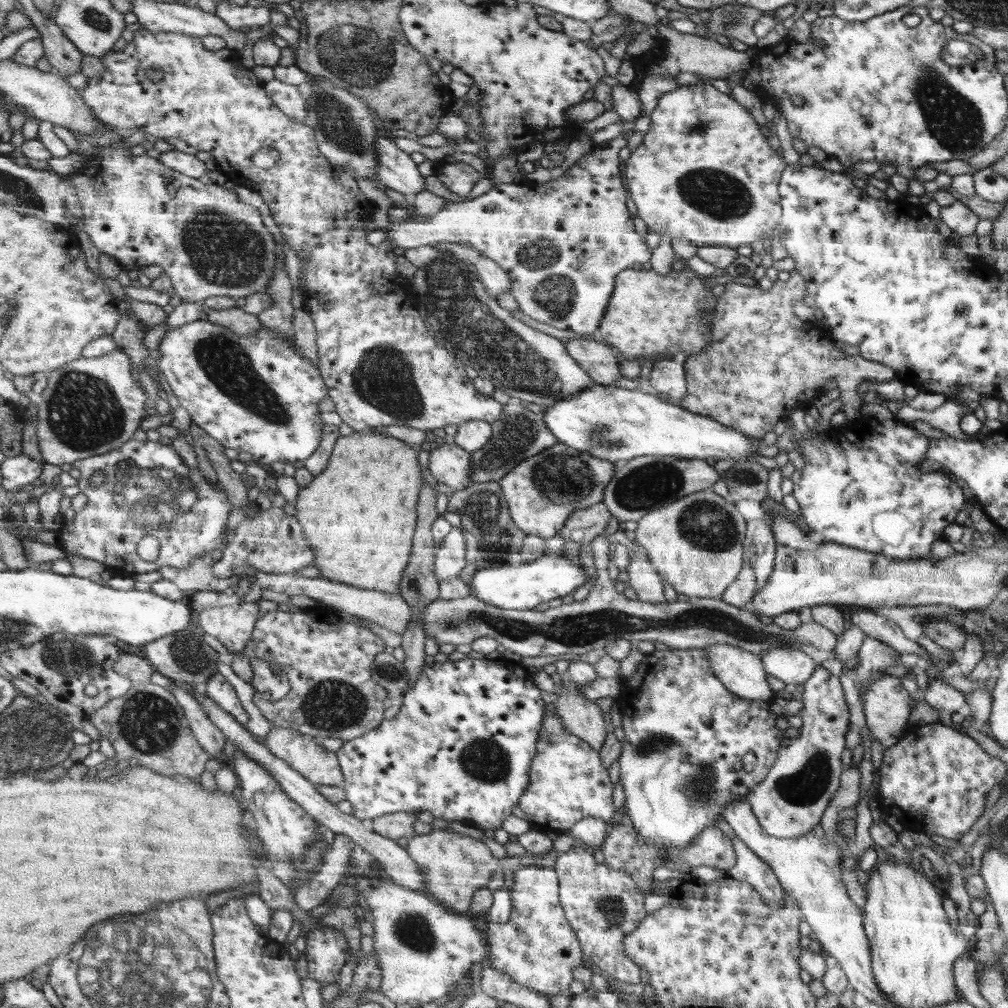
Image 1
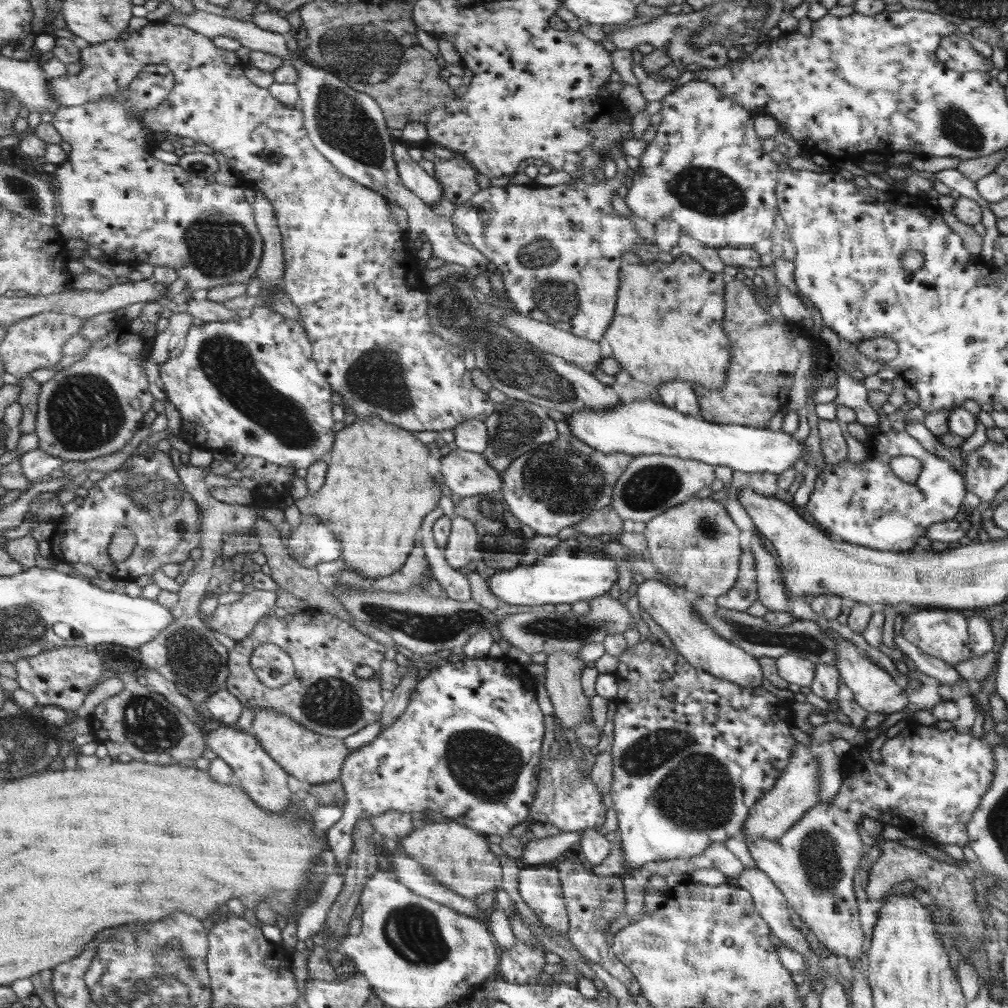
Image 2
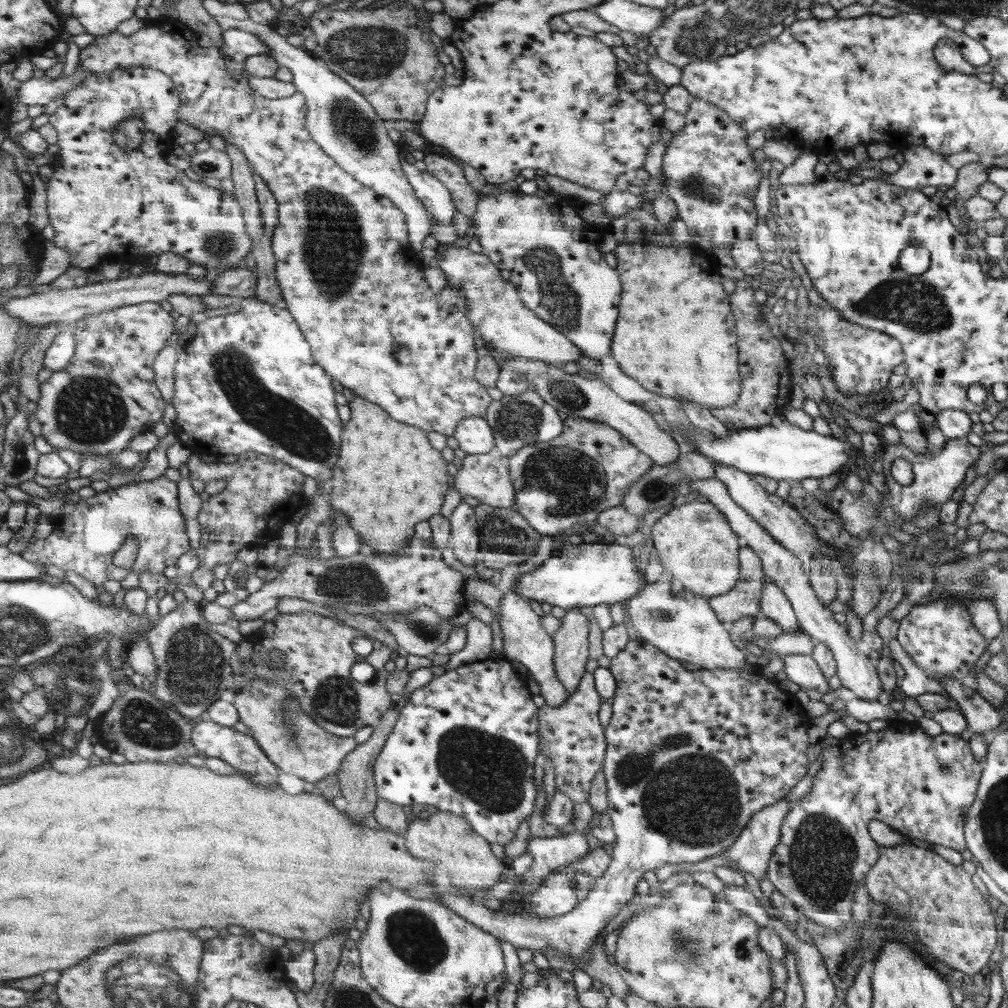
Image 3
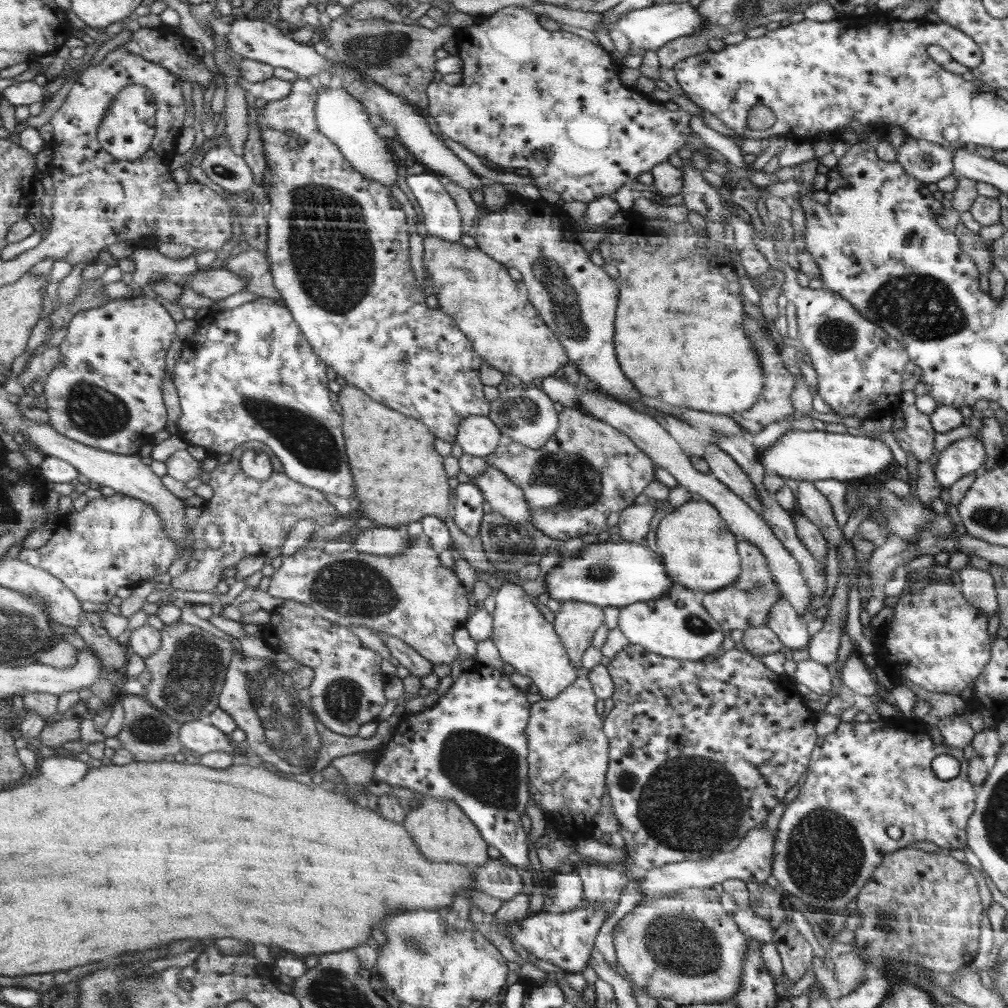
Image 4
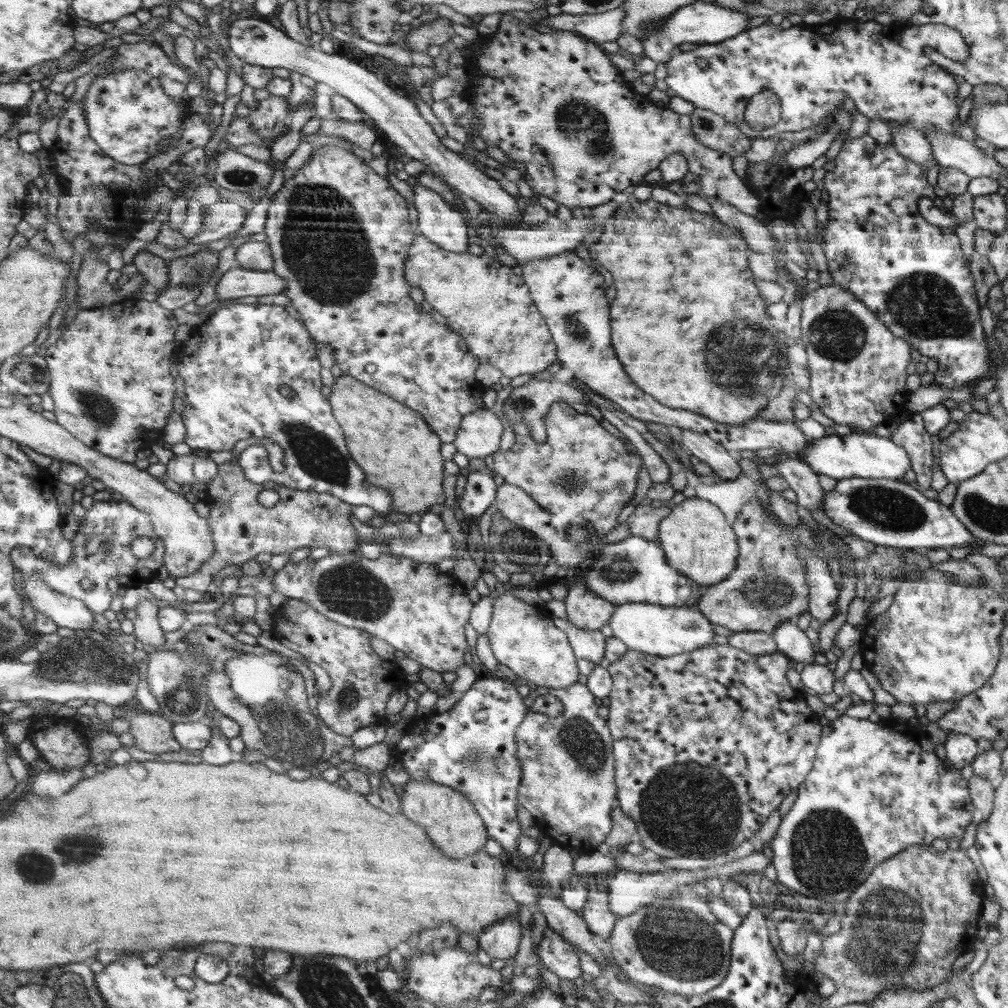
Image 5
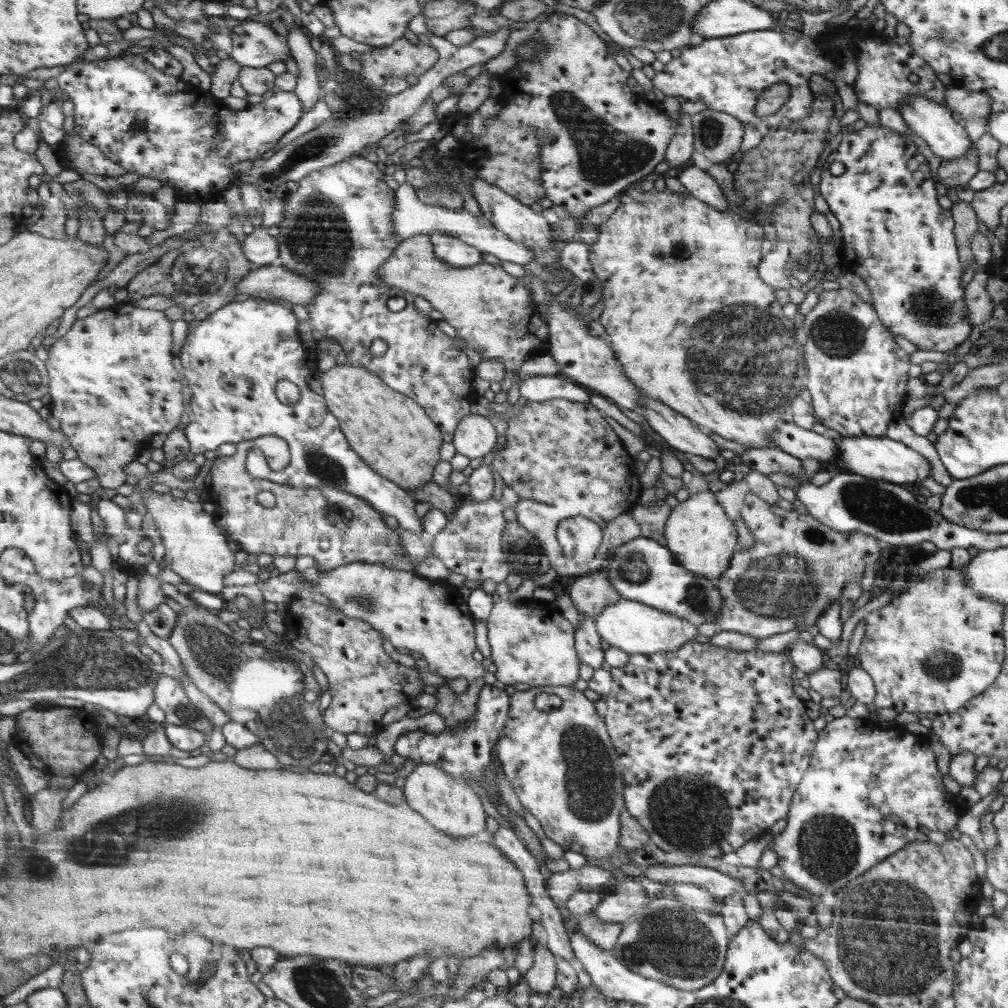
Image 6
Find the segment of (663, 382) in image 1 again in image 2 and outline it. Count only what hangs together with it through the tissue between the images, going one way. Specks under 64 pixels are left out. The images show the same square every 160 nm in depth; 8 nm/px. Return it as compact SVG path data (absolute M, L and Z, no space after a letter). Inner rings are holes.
M674 379L661 384L656 389L666 407L682 412L686 416L702 417L700 416L698 397L693 391L694 387L689 382Z

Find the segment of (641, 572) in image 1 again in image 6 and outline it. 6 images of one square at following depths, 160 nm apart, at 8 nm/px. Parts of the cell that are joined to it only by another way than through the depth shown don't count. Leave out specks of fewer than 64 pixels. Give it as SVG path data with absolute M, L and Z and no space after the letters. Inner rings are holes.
M621 599L619 602L606 607L598 618L594 619L596 630L602 640L606 640L610 647L624 650L629 656L632 654L655 654L663 651L674 651L690 643L690 640L696 638L696 626L692 622L688 622L685 618L678 618L677 615L668 614L660 610L647 606L634 600Z

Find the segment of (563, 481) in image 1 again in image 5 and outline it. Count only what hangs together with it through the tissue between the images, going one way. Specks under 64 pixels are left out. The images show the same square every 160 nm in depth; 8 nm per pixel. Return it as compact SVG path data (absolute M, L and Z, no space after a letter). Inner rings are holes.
M558 401L548 408L548 415L545 418L547 439L541 444L534 442L529 435L529 430L521 422L511 422L515 432L515 442L510 450L498 451L489 454L485 458L488 471L493 471L502 476L506 483L519 486L529 494L546 512L555 517L555 521L561 525L579 524L586 526L590 533L603 537L617 526L616 516L631 500L638 484L638 474L642 468L640 455L630 452L624 444L624 440L618 440L610 432L606 432L596 418L588 414L578 414L570 403Z

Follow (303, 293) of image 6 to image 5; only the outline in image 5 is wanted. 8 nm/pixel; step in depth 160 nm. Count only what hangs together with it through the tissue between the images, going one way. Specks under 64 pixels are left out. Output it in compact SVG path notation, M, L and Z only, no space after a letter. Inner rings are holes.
M244 268L230 269L217 283L218 301L244 296L262 296L283 293L286 280L270 271L254 271Z

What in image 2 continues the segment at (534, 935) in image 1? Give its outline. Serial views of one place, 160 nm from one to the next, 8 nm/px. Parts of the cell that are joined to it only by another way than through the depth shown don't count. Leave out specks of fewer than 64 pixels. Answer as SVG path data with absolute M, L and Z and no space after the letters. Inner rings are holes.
M548 865L523 868L518 893L536 913L541 924L565 934L569 930L568 907L562 891L560 871ZM516 939L512 948L502 949L499 975L506 982L519 985L536 981L546 966L544 955L540 948Z

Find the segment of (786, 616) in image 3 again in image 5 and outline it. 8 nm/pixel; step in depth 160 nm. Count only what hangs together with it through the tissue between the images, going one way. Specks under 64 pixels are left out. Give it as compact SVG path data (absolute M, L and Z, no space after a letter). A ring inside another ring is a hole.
M796 620L782 622L772 632L772 638L777 646L777 651L794 658L795 662L802 662L804 666L810 666L814 663L814 658L818 652L814 650L814 646L805 632L798 628Z

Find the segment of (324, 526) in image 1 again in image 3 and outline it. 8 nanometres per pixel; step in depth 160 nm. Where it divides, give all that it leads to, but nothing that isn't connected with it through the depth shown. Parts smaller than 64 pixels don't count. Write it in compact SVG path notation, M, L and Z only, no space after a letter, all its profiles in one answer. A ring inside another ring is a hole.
M355 396L348 406L352 410L352 416L341 436L342 460L338 460L332 481L328 484L328 503L334 508L336 515L344 514L350 518L350 527L359 534L365 551L396 555L411 540L414 526L440 512L448 490L446 462L442 460L438 449L434 450L428 433L421 427L398 422L377 403L361 396Z

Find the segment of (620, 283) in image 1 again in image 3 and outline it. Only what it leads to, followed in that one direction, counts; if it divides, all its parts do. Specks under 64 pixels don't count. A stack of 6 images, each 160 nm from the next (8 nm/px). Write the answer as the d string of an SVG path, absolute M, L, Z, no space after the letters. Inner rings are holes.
M619 243L614 249L618 260L618 276L622 280L622 302L620 302L620 316L616 324L616 332L612 340L611 353L619 367L626 374L634 377L646 390L661 397L673 399L686 399L696 404L702 404L706 408L724 408L724 406L734 406L741 391L739 362L738 362L738 339L735 333L735 318L733 318L732 306L728 304L731 296L728 296L720 284L720 274L716 270L716 264L712 264L706 256L700 256L686 246L672 244L671 247L644 246L642 243Z

